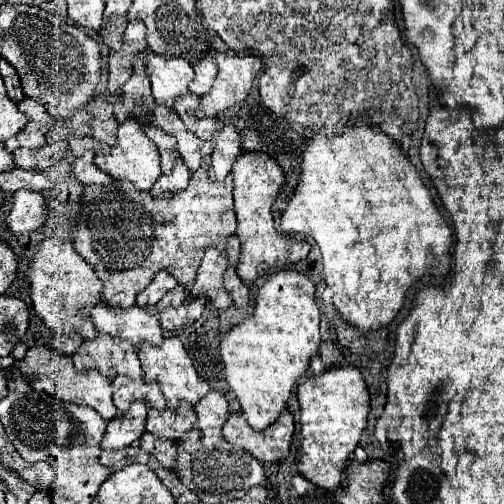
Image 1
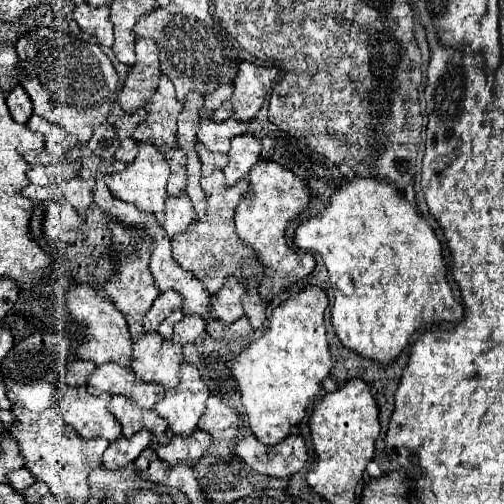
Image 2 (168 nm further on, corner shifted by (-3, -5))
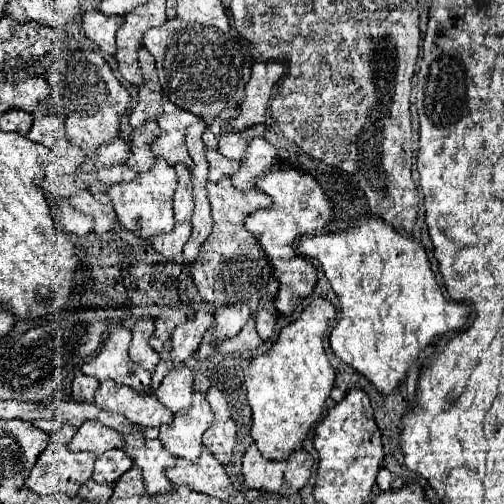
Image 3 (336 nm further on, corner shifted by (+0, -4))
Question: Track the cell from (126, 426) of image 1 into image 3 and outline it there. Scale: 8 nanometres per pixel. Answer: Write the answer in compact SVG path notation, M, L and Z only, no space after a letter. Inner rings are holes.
M108 450L100 458L96 458L92 480L98 484L114 484L118 478L132 468L132 460L124 450Z

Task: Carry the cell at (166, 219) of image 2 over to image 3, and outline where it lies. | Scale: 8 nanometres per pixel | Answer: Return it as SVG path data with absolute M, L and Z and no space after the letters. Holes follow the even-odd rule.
M178 222L176 230L172 230L172 234L164 234L164 236L156 236L152 240L152 248L156 252L160 252L166 262L174 262L174 258L178 254L182 254L182 248L186 244L186 240L190 238L190 222Z

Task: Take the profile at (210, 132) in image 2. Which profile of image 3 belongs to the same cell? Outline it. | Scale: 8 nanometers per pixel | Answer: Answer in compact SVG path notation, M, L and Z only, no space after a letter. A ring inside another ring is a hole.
M258 124L258 126L252 126L244 132L238 132L238 134L222 134L220 136L220 148L218 152L224 154L226 158L230 160L242 160L246 156L246 146L258 138L258 136L264 136L266 132L266 126L264 124Z

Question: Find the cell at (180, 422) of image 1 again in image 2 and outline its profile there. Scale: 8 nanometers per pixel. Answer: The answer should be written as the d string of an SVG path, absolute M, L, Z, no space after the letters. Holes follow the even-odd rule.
M197 429L193 431L193 435L189 435L189 439L181 439L181 435L173 435L169 443L157 447L155 453L159 455L159 459L163 459L169 465L175 463L193 465L205 453L209 443L211 443L211 435Z

